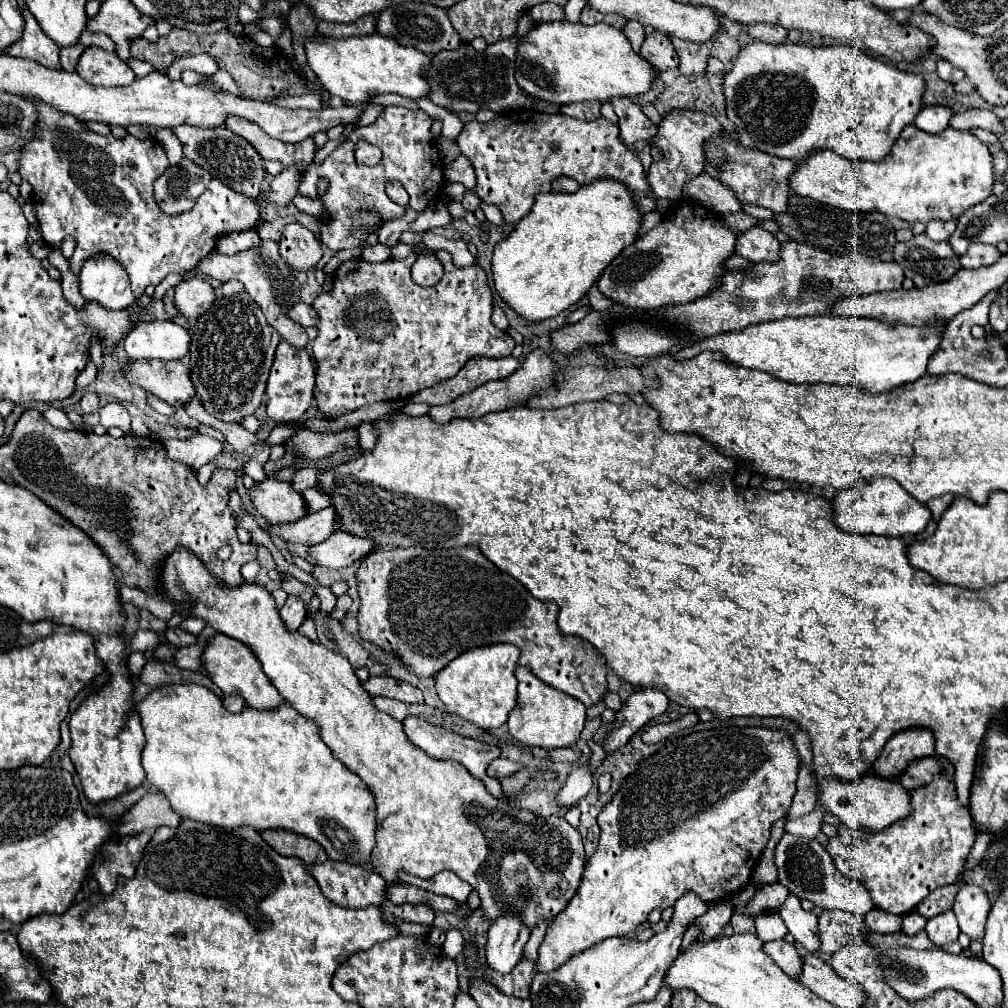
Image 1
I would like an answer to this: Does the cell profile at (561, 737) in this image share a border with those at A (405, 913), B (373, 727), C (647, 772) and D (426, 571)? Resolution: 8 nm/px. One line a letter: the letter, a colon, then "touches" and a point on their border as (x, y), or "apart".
A: apart
B: apart
C: apart
D: touches (553, 686)

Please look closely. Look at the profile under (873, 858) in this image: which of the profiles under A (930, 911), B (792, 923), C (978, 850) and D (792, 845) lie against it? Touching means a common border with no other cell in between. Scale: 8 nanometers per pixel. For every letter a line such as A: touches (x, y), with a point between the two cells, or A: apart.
A: touches (922, 900)
B: apart
C: touches (970, 851)
D: touches (848, 877)

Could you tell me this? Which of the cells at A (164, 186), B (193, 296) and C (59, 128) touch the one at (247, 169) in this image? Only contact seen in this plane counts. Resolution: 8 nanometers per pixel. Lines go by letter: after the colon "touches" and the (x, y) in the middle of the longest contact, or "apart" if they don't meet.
A: touches (199, 165)
B: apart
C: touches (235, 190)

